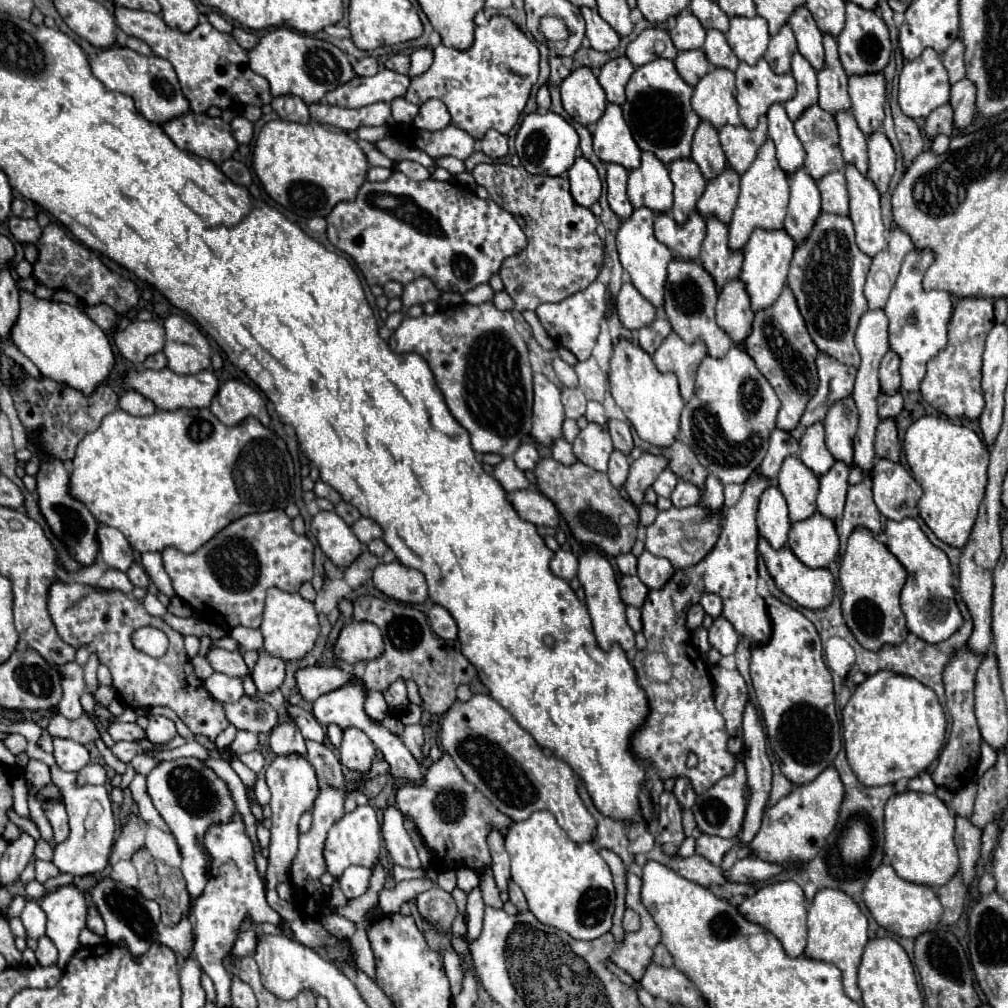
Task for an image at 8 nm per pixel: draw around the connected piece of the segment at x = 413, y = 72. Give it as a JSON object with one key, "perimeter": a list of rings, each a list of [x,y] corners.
{"perimeter":[[[418,48],[418,50],[412,52],[410,60],[412,60],[412,66],[410,66],[408,76],[410,76],[410,78],[420,76],[420,74],[426,72],[426,70],[430,68],[430,64],[432,64],[432,50],[430,50],[430,48]]]}

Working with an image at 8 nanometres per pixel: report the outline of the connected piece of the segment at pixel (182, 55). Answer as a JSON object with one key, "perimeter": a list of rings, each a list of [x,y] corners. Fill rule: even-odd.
{"perimeter":[[[116,8],[114,16],[116,16],[116,24],[128,36],[136,36],[144,40],[156,56],[170,60],[170,64],[178,74],[180,88],[186,100],[190,102],[192,112],[206,112],[210,106],[218,106],[218,108],[230,108],[234,104],[264,106],[272,102],[270,84],[266,78],[250,70],[246,50],[242,50],[230,34],[218,32],[210,22],[200,22],[194,30],[182,34],[170,28],[160,14]]]}

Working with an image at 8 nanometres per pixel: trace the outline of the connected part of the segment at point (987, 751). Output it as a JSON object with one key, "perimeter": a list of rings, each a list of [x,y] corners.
{"perimeter":[[[982,742],[982,756],[980,756],[980,762],[978,762],[978,770],[976,770],[976,776],[980,778],[988,768],[992,768],[994,766],[994,760],[996,760],[998,756],[996,756],[996,752],[986,744],[986,742]]]}

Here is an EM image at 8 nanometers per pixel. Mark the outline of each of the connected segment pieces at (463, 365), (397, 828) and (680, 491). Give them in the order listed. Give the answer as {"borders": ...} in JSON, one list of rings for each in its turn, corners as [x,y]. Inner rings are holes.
{"borders":[[[[492,302],[484,304],[458,304],[438,310],[432,316],[404,318],[398,330],[390,338],[394,352],[416,352],[432,368],[436,384],[442,390],[452,416],[468,430],[474,452],[496,452],[504,458],[512,456],[520,442],[532,428],[532,368],[528,360],[528,348],[522,336],[516,332],[516,322],[510,312],[500,312]]],[[[386,806],[382,818],[382,836],[386,850],[394,864],[406,868],[418,869],[422,866],[418,852],[414,848],[414,842],[410,840],[410,834],[404,828],[404,816],[398,808]]],[[[680,480],[672,492],[672,504],[676,508],[686,508],[686,506],[692,506],[692,504],[698,504],[700,502],[700,488],[694,488],[694,484],[686,484],[684,480]]]]}

